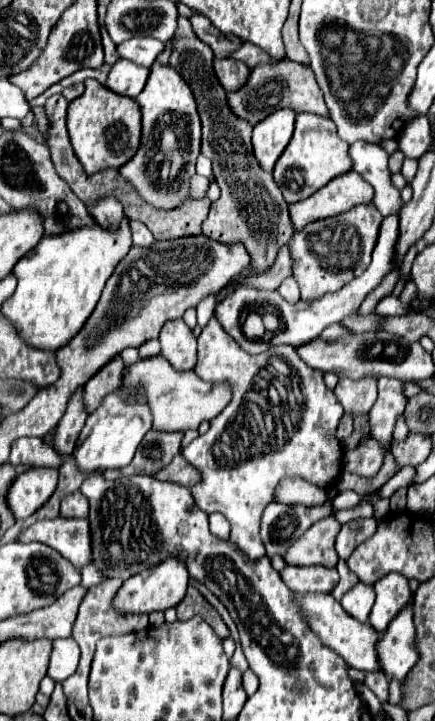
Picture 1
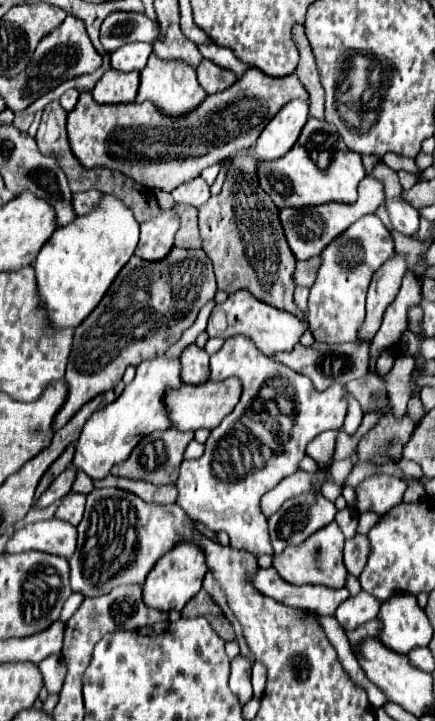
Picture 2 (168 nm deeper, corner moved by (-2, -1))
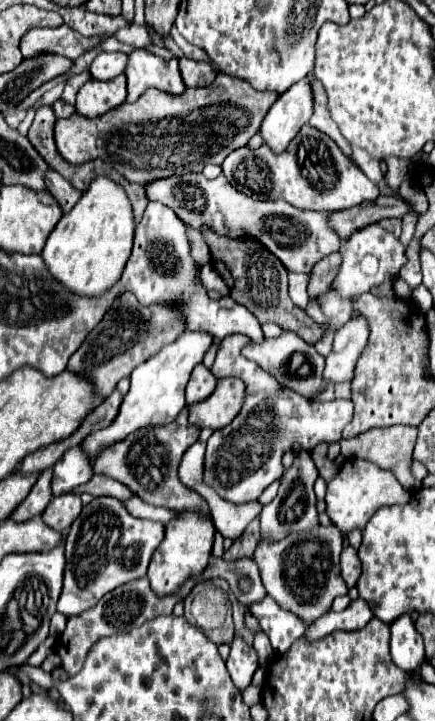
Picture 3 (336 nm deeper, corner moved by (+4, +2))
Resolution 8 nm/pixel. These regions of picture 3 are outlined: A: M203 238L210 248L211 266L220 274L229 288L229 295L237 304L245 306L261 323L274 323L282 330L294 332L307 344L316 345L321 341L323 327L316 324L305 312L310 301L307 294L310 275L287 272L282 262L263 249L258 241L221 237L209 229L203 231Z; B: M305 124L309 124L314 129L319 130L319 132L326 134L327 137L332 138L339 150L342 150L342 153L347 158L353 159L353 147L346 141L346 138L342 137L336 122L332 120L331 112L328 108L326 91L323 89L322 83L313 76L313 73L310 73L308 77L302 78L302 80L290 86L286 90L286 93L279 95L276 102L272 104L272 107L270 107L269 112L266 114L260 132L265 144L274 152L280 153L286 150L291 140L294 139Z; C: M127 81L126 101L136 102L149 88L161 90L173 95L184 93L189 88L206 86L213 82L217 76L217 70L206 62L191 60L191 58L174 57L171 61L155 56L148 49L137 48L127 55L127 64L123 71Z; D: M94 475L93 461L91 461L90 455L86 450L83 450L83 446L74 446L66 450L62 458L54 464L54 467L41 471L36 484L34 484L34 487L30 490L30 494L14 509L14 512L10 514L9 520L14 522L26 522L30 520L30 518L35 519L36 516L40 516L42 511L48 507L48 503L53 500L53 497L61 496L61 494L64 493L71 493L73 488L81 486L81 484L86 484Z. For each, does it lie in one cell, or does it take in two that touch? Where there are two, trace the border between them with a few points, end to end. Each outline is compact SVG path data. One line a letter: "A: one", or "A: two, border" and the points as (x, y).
A: two, border (288, 272), (287, 294), (294, 304), (304, 309)
B: two, border (307, 77), (311, 83), (313, 95), (313, 111), (309, 118), (309, 123)
C: two, border (179, 58), (177, 60), (178, 73), (186, 89)
D: two, border (51, 469), (50, 489), (53, 496)

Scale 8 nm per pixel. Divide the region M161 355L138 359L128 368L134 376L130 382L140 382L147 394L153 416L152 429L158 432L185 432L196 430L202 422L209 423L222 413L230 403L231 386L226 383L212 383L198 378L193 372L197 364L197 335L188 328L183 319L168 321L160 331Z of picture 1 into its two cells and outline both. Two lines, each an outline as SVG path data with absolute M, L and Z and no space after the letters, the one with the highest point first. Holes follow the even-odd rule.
M183 319L168 321L160 331L161 356L175 370L187 372L197 364L197 335Z
M161 355L138 359L128 369L134 376L130 382L140 382L145 388L147 405L153 416L152 429L158 432L184 433L186 430L196 430L202 422L209 423L215 416L219 416L233 396L230 385L204 381L193 370L179 372Z

